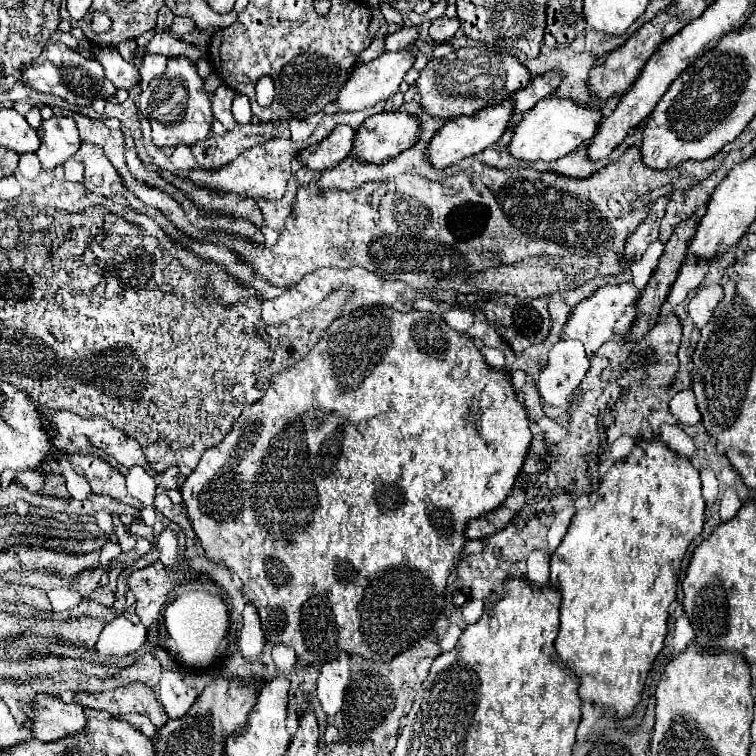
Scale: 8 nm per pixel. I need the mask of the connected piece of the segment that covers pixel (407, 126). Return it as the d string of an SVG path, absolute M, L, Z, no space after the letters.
M383 111L369 117L355 137L355 157L367 163L383 163L411 149L419 141L419 121L411 113Z

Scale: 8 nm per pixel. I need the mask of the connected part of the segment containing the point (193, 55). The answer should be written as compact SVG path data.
M155 33L155 37L151 39L151 43L147 45L145 51L149 51L149 49L151 49L151 53L161 53L161 55L183 55L183 57L189 57L191 61L197 61L203 55L199 49L195 49L187 43L181 43L171 35L161 35L161 33Z

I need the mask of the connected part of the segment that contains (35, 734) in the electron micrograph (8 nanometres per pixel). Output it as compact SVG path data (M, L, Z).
M37 693L31 707L31 737L39 741L57 741L65 735L79 733L87 723L87 715L81 705L63 703L47 693Z

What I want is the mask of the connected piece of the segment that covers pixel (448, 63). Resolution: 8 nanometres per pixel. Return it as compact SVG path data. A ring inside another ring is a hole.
M463 47L443 59L431 59L417 79L421 107L431 115L451 119L459 115L475 115L487 105L497 105L515 91L527 87L531 73L513 55L497 55L487 47Z

